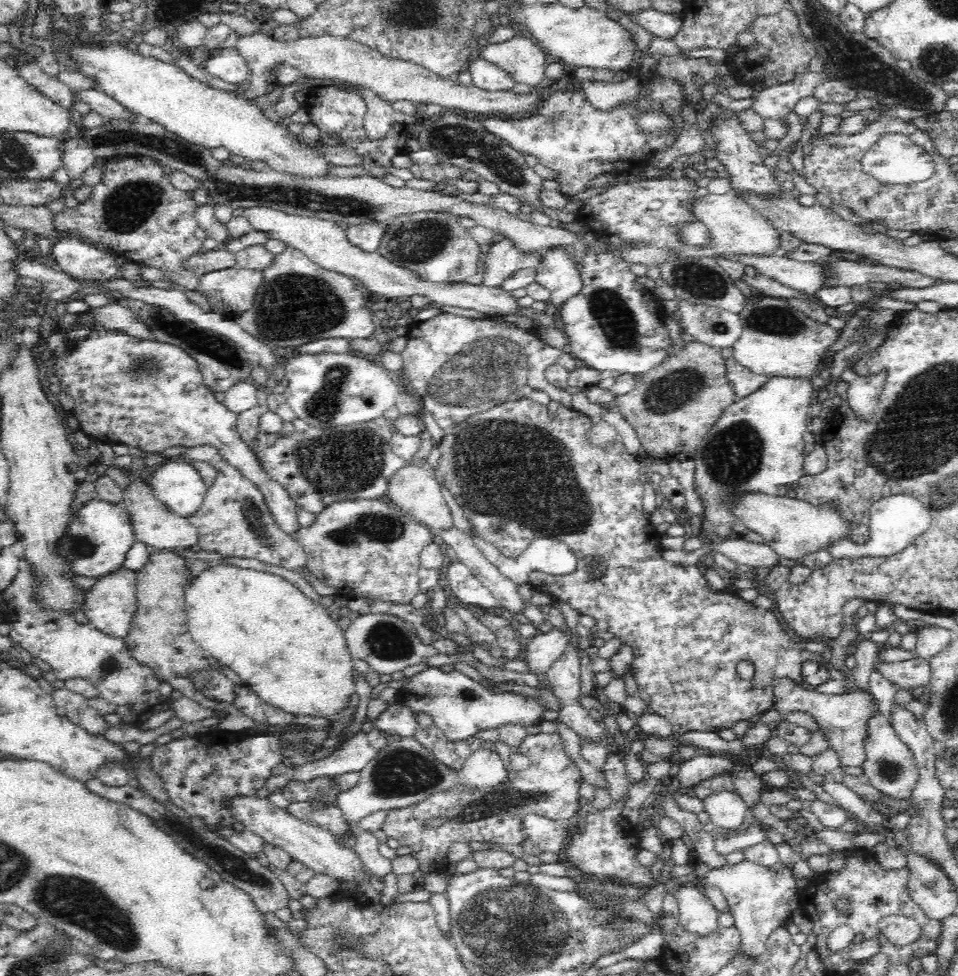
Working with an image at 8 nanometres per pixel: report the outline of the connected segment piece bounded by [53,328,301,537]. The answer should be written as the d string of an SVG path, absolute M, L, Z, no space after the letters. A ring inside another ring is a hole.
M94 328L80 344L71 345L54 357L54 374L59 378L62 391L76 400L72 411L80 421L81 430L86 434L95 437L98 442L124 442L141 452L162 452L173 446L190 448L199 444L216 445L222 458L238 467L244 476L260 486L260 491L264 493L266 504L280 530L292 537L300 530L297 504L279 484L265 476L251 447L246 446L237 436L236 423L239 414L228 409L226 405L220 405L215 393L204 384L198 363L188 351L164 341L138 338L122 331Z

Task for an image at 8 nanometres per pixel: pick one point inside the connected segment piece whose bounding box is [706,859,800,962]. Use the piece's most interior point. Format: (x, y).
(760, 898)

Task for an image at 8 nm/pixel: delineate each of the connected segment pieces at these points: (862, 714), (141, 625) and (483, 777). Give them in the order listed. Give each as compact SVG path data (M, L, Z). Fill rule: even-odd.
M787 678L774 682L774 706L781 714L788 712L806 712L814 717L820 734L826 738L828 748L834 753L838 753L841 766L853 766L862 768L867 760L865 746L869 732L869 721L874 719L880 711L878 701L870 691L855 688L846 694L822 694L811 690L806 685L804 687L794 684Z
M154 549L149 551L146 564L136 571L136 596L137 609L135 612L132 628L123 638L130 654L140 663L148 665L162 680L168 680L173 677L189 677L194 669L203 669L214 667L220 670L220 663L209 656L204 649L200 648L189 633L187 627L187 613L185 606L185 588L192 578L184 558L176 552L159 551Z
M386 736L386 746L375 754L359 774L359 782L354 788L336 796L336 805L342 809L344 817L352 824L350 826L352 834L348 834L346 839L339 840L350 848L354 848L356 837L359 835L355 824L372 812L412 806L434 794L453 789L483 791L486 788L497 788L507 780L509 771L502 762L502 756L496 754L493 749L477 749L470 754L460 770L455 770L441 764L413 737Z

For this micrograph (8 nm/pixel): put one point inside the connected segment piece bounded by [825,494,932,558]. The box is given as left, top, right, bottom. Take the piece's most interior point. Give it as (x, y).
(898, 519)

